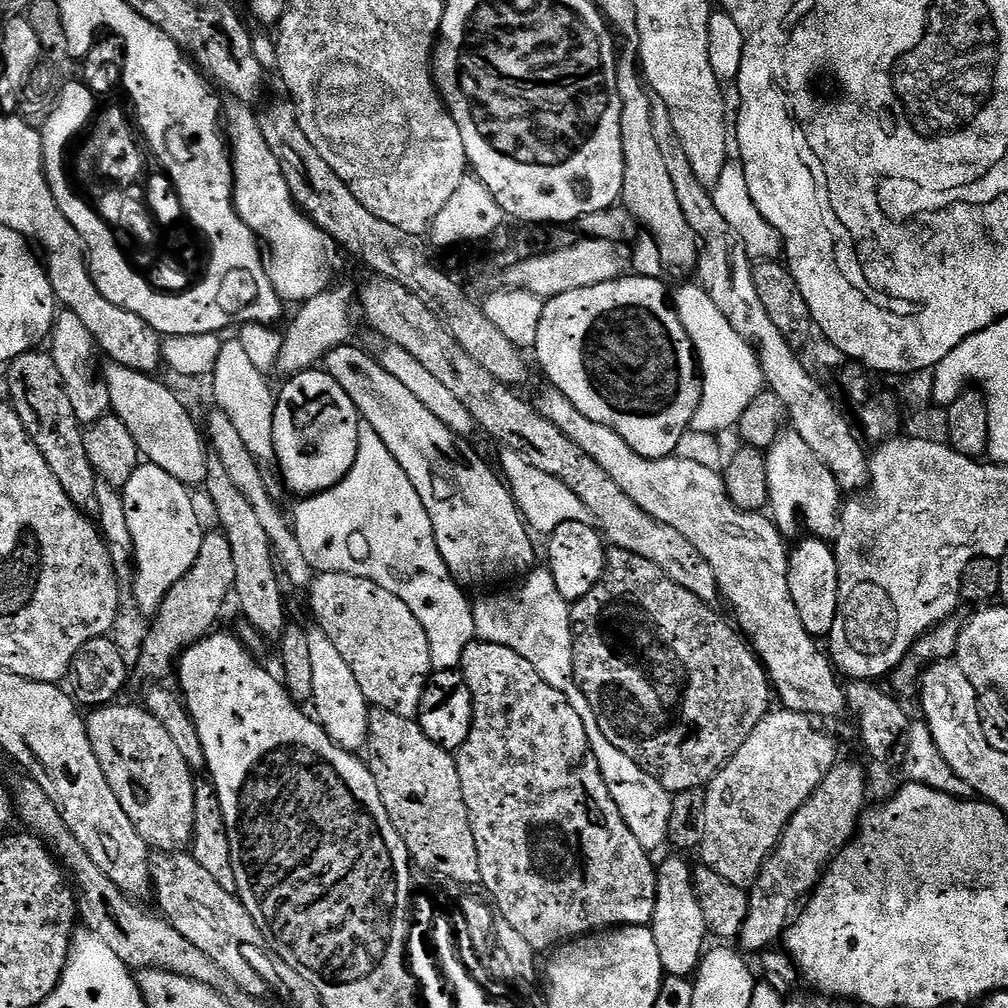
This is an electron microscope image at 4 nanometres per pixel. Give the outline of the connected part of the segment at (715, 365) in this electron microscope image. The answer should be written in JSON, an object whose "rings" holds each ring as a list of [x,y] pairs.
{"rings":[[[699,283],[684,284],[674,292],[674,307],[690,338],[702,373],[700,401],[698,410],[694,410],[691,429],[703,434],[720,434],[727,428],[735,429],[746,406],[750,406],[756,395],[766,388],[756,350],[741,338],[734,326],[730,326],[726,314],[714,306],[714,298],[710,298]]]}

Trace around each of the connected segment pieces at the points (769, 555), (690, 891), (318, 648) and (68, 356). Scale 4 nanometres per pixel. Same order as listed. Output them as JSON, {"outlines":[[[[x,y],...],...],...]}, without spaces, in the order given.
{"outlines":[[[[544,386],[534,399],[534,406],[542,418],[554,422],[570,442],[594,458],[643,512],[666,526],[674,526],[710,562],[721,597],[728,599],[729,606],[736,611],[739,631],[759,656],[775,695],[787,711],[800,712],[809,718],[845,715],[844,688],[839,684],[838,673],[831,659],[820,653],[817,637],[802,626],[798,606],[790,598],[789,545],[784,545],[785,537],[767,515],[738,510],[730,502],[724,477],[717,470],[680,460],[675,454],[664,460],[642,458],[610,426],[590,422],[557,388]]],[[[672,854],[664,861],[659,861],[656,869],[656,901],[652,915],[651,930],[654,934],[654,943],[658,946],[658,958],[662,958],[662,966],[668,976],[691,977],[700,966],[700,958],[706,951],[704,939],[709,939],[710,933],[706,926],[704,907],[700,905],[700,898],[694,887],[694,868],[683,860],[683,855]]],[[[312,622],[305,627],[305,632],[314,677],[310,704],[316,707],[315,719],[335,744],[353,754],[359,753],[368,742],[368,699],[362,694],[362,686],[358,686],[358,678],[354,678],[354,670],[346,666],[346,658],[338,654],[338,646],[334,646],[322,628]]],[[[64,310],[57,315],[56,323],[52,326],[50,351],[62,374],[66,395],[70,398],[70,406],[74,406],[74,414],[78,422],[82,426],[91,426],[98,423],[103,416],[109,415],[112,403],[108,383],[102,375],[101,353],[90,330],[82,326],[82,321],[73,312]]]]}

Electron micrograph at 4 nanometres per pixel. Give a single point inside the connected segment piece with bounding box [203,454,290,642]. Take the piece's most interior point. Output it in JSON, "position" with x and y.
{"position":[258,590]}

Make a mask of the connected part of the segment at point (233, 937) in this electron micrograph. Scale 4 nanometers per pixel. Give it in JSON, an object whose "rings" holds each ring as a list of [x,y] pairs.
{"rings":[[[187,851],[156,854],[151,857],[150,863],[154,900],[160,903],[161,909],[159,908],[159,911],[164,919],[170,921],[174,930],[178,930],[178,934],[182,934],[182,938],[194,942],[194,946],[198,946],[198,950],[202,950],[202,954],[210,954],[210,958],[217,962],[218,966],[225,970],[230,978],[234,979],[234,982],[247,987],[249,985],[246,978],[248,967],[240,946],[251,945],[264,952],[269,951],[269,947],[267,938],[262,934],[262,930],[258,930],[254,918],[250,918],[250,914],[240,897],[222,890],[222,886],[218,886],[218,882],[214,882],[214,878],[210,878],[210,873],[207,870],[202,870],[202,866],[198,866],[196,859]]]}

